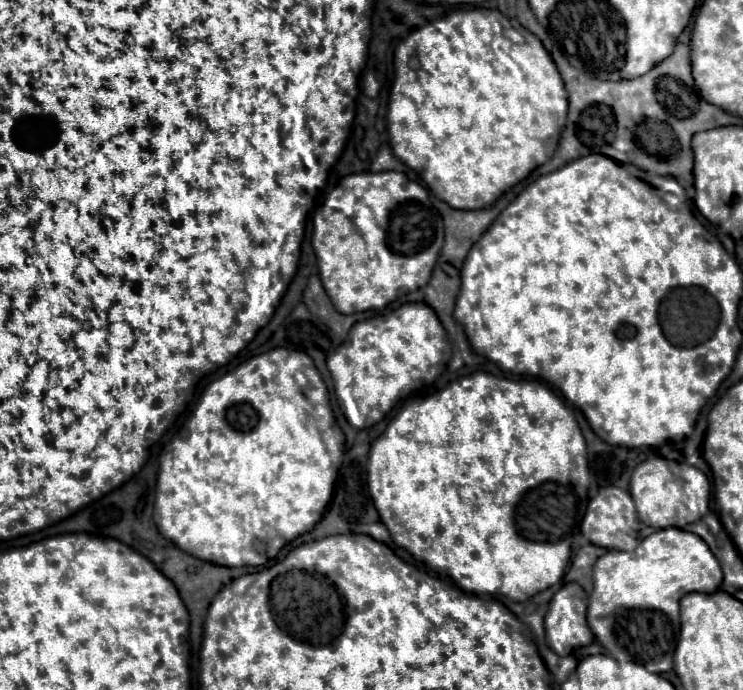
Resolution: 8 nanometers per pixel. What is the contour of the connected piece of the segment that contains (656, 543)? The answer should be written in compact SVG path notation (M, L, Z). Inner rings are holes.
M667 527L667 529L659 529L659 531L655 531L655 533L651 533L651 535L649 535L649 537L645 537L645 539L643 539L643 541L641 541L641 543L639 543L639 547L637 547L637 549L635 549L635 551L631 551L631 553L627 553L627 551L607 551L607 553L605 553L605 555L603 555L603 557L599 557L599 559L597 559L597 563L595 563L595 565L593 565L593 583L595 583L595 589L593 589L593 593L591 593L591 597L589 597L589 607L587 607L587 613L586 613L586 618L587 618L587 623L589 623L589 625L593 625L593 635L594 635L594 637L595 637L595 639L596 639L596 640L597 640L597 641L598 641L598 642L600 642L600 643L601 643L601 645L603 645L603 647L605 647L605 649L609 649L609 653L611 653L611 655L613 655L613 657L615 657L615 659L617 659L617 661L635 661L635 663L641 663L641 665L645 665L645 667L647 667L647 669L649 669L649 671L653 671L653 673L665 673L665 671L669 671L669 669L671 669L671 667L673 667L673 653L675 653L675 647L677 647L677 639L679 639L679 599L681 599L681 597L683 597L683 595L685 595L685 593L693 593L693 591L701 591L701 593L715 593L715 591L717 591L717 589L719 589L719 587L721 587L721 581L723 581L723 571L721 571L721 565L719 565L719 561L717 561L717 557L715 557L715 555L713 555L713 553L711 553L711 549L709 549L709 547L707 547L707 543L705 543L705 541L703 541L703 539L701 539L701 537L699 537L699 535L695 535L695 533L689 533L689 531L683 531L683 529L677 529L677 527ZM617 611L619 611L619 613L621 613L621 611L627 611L627 613L629 613L629 621L621 621L621 617L615 617L615 613L617 613Z

